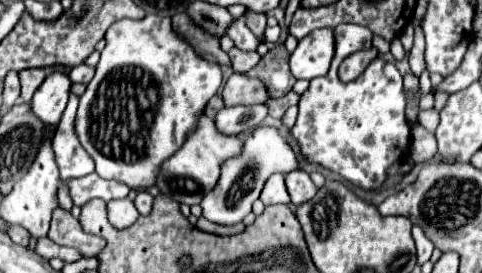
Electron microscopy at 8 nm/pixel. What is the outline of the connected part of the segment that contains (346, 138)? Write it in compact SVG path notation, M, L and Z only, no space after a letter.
M340 24L334 30L336 54L326 76L310 80L310 88L300 96L298 118L292 132L304 160L340 174L354 186L364 190L380 188L388 176L388 168L398 160L406 160L410 152L410 124L404 116L402 74L384 60L374 58L368 68L352 82L338 78L342 60L358 50L372 46L372 32L356 24Z

